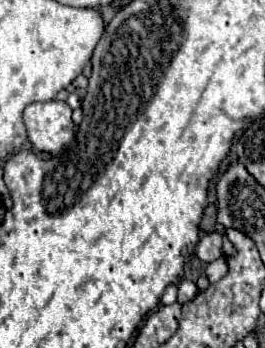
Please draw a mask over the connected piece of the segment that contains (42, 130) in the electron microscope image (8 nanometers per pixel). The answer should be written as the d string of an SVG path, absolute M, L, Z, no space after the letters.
M66 101L30 103L24 109L24 125L32 147L48 155L64 153L76 135L72 109Z

